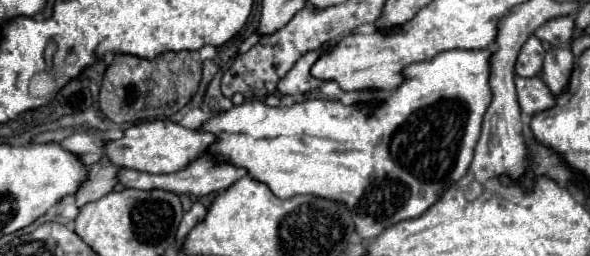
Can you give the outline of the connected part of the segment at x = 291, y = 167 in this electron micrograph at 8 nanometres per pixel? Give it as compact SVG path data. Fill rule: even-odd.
M449 50L449 52L443 52L443 54L437 54L435 58L431 58L431 60L425 60L425 62L419 62L419 64L411 64L403 74L405 74L405 82L397 88L397 92L395 94L391 94L389 98L387 98L387 106L383 106L383 110L379 110L379 114L363 114L363 110L355 110L355 106L343 106L341 102L337 102L337 100L305 100L305 102L297 102L297 104L293 104L291 108L283 108L283 106L279 106L279 108L271 108L271 106L267 106L265 102L245 102L245 104L241 104L241 106L233 106L231 110L227 110L227 112L221 112L217 118L211 118L209 122L205 122L203 124L203 128L201 130L211 130L211 134L219 134L219 146L215 146L215 150L211 150L211 152L215 152L217 154L217 158L231 158L231 162L239 162L239 166L247 166L247 172L249 172L249 176L253 176L253 178L259 178L261 182L267 182L267 186L271 186L271 190L273 190L273 194L275 196L279 196L279 198L291 198L291 196L297 196L297 194L315 194L315 196L321 196L321 198L331 198L331 200L341 200L341 202L345 202L347 204L347 208L351 210L351 214L353 214L353 220L355 220L355 228L357 228L357 234L363 238L363 240L371 240L371 238L375 238L375 236L379 236L387 226L391 226L391 224L397 224L397 222L401 222L401 220L409 220L409 218L417 218L417 216L421 216L427 208L431 208L439 198L441 198L441 194L451 186L451 184L455 184L455 182L459 182L467 172L469 172L469 166L471 166L471 160L473 160L473 150L475 150L475 144L477 144L477 140L479 140L479 134L481 134L481 122L483 122L483 114L485 114L485 110L489 108L489 104L491 104L491 98L493 98L493 94L491 94L491 88L489 88L489 74L491 74L491 50Z

